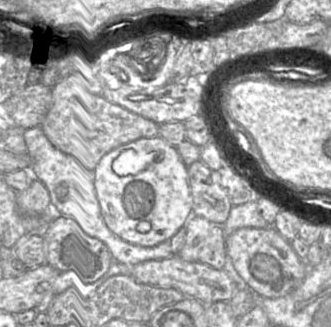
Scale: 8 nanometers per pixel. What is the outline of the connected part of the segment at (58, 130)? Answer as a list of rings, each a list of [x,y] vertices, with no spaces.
[[[74,74],[52,87],[52,106],[41,128],[56,148],[74,157],[90,172],[111,150],[138,139],[159,136],[157,123],[89,92]]]

